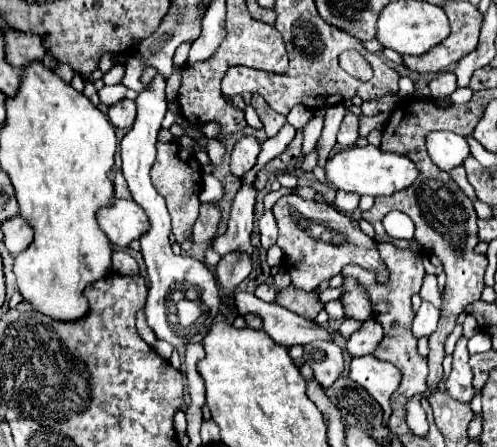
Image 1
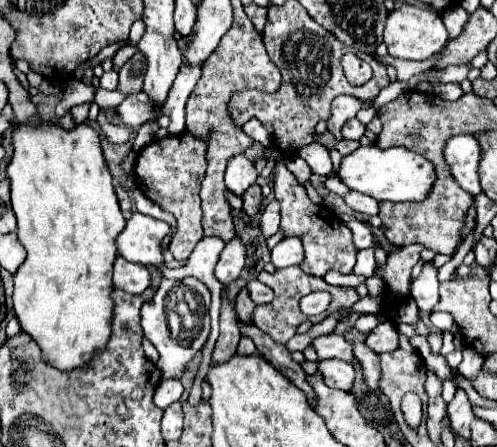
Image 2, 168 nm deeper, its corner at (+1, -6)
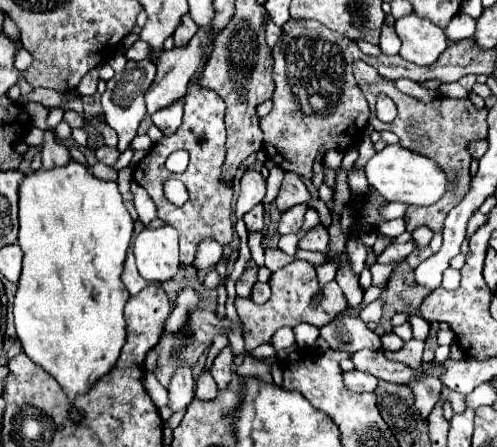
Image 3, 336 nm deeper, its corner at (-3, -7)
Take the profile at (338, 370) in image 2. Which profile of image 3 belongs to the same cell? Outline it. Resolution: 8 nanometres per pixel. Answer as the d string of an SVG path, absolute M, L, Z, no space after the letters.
M345 371L343 373L343 383L349 391L355 391L355 393L365 393L365 391L375 391L377 387L377 379L369 373L363 373L363 371Z

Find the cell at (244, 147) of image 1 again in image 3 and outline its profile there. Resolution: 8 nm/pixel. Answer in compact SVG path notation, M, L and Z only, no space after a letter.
M247 169L239 181L239 199L235 203L235 215L243 217L265 195L265 177L259 171Z

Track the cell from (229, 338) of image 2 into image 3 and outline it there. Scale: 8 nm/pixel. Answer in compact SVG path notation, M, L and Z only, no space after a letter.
M227 345L219 355L217 359L213 361L213 367L211 367L211 375L217 383L217 387L229 387L231 383L231 367L233 367L233 351L231 347Z

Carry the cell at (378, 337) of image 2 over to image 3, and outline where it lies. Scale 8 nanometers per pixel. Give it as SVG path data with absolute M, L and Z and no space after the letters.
M393 331L381 335L381 341L383 341L383 347L385 347L387 351L399 351L399 349L403 347L403 339L397 337Z

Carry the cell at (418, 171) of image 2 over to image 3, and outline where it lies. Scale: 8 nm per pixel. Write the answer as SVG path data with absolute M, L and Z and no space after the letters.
M387 145L383 151L375 153L365 165L365 175L369 185L387 201L425 205L425 207L437 203L443 197L447 185L445 173L441 171L441 167L437 167L433 159L403 149L401 145Z

